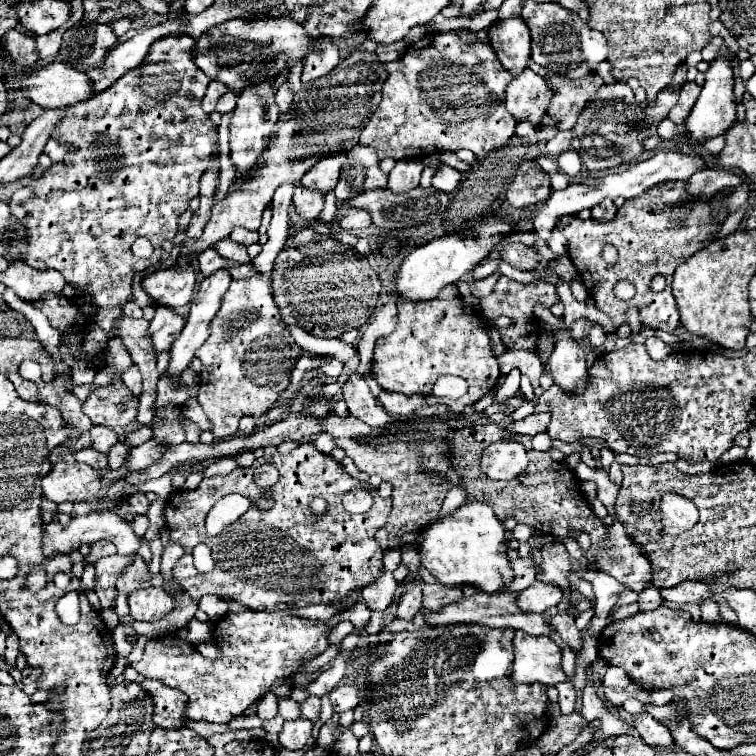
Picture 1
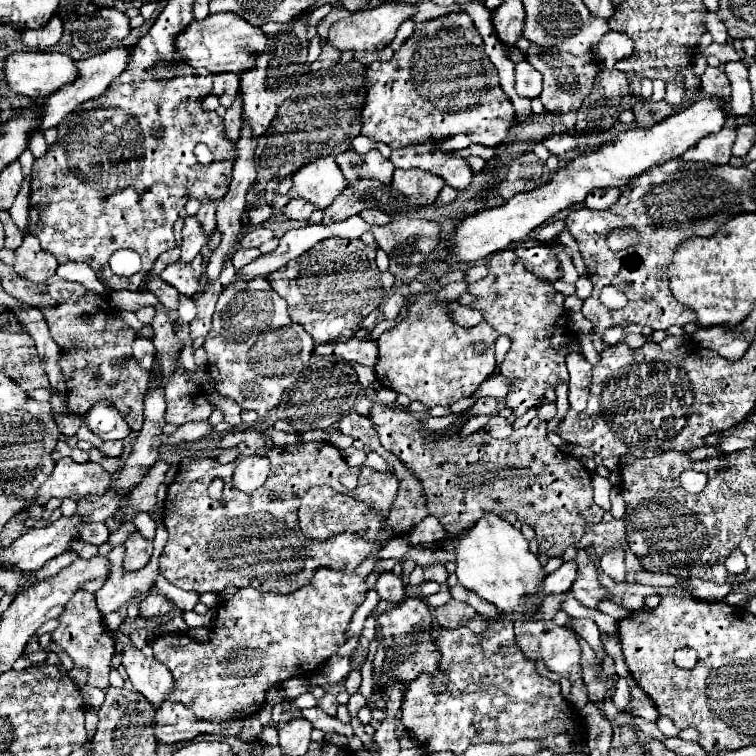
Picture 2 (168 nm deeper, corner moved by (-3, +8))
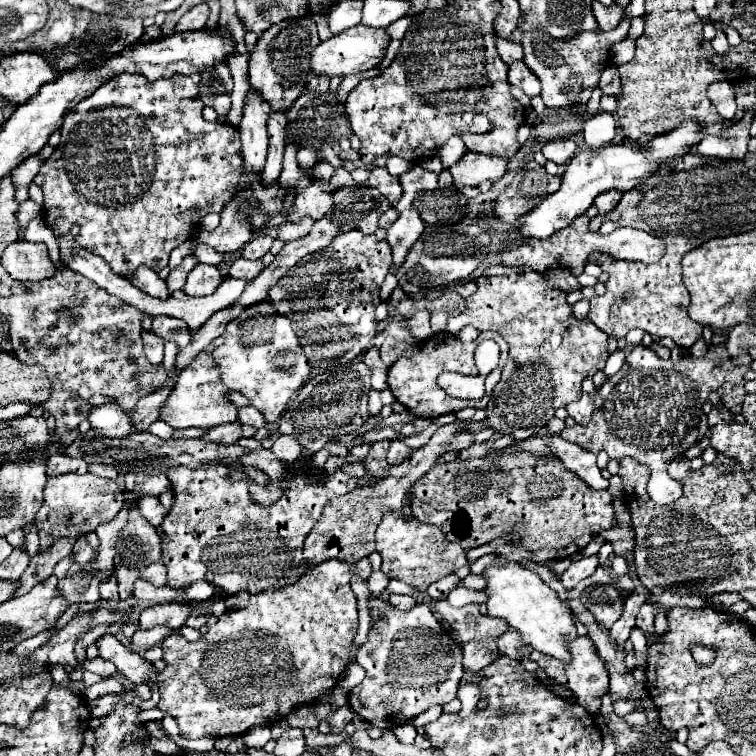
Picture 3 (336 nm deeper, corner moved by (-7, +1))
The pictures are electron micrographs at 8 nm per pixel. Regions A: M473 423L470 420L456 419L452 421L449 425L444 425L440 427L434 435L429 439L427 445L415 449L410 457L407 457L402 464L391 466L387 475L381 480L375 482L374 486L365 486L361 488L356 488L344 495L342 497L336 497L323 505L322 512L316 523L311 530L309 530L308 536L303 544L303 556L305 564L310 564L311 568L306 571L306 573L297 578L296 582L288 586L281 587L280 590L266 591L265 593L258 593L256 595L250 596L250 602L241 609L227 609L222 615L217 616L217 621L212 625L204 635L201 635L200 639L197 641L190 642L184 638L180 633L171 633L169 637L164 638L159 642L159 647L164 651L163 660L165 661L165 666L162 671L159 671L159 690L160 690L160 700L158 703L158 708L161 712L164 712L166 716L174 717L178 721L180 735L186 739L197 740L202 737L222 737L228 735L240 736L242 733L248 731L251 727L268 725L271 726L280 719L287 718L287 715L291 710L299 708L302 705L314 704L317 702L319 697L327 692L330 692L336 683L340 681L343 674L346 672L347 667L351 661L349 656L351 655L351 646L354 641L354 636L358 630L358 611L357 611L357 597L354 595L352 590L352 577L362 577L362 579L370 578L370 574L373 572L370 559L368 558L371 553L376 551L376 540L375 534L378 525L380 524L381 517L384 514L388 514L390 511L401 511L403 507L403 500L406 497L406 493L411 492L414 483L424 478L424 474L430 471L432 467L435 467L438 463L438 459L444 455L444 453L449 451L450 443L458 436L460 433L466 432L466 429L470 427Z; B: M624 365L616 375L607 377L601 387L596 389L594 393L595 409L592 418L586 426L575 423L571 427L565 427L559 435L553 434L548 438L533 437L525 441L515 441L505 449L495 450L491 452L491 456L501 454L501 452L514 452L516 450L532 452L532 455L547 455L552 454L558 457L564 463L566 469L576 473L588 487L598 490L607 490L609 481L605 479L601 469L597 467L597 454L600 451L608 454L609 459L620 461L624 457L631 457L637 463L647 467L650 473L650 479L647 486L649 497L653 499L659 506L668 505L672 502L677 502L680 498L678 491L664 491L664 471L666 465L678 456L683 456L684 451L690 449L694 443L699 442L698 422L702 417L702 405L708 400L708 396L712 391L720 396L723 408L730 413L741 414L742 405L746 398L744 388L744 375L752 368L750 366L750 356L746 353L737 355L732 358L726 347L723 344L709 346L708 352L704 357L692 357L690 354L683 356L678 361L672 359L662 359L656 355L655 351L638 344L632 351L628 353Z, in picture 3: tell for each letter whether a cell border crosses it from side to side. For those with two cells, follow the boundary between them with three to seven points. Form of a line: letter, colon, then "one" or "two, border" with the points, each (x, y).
A: two, border (367, 557), (364, 556), (351, 563), (346, 560), (329, 559), (311, 566)
B: two, border (559, 436), (578, 444), (596, 454)

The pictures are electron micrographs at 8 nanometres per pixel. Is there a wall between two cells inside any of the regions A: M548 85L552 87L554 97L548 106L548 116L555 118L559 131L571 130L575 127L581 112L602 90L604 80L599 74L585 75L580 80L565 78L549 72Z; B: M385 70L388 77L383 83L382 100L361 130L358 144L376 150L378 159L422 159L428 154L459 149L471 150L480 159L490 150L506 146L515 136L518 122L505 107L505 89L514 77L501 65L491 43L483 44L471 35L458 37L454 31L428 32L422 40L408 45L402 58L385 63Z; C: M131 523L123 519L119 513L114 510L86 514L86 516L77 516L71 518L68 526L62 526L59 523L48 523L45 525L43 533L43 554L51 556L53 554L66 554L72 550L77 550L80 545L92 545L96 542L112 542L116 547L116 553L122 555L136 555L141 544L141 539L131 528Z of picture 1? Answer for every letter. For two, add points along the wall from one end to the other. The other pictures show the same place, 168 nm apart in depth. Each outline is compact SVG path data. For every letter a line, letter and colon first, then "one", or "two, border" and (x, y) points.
A: one
B: one
C: one

